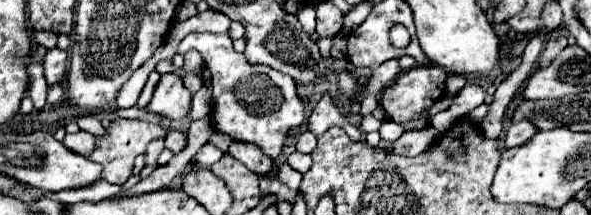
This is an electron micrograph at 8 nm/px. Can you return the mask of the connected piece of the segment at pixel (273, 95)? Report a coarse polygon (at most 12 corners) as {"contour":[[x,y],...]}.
{"contour":[[188,34],[212,74],[216,130],[276,160],[304,122],[294,80],[228,34]]}

